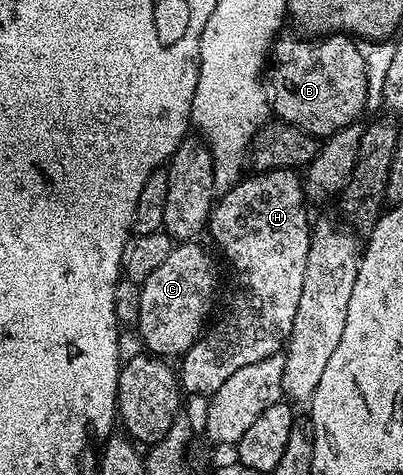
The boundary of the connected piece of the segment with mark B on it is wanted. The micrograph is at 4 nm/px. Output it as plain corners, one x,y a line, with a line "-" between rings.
342,32
311,42
298,42
291,34
276,37
269,51
269,106
276,119
295,125
315,139
327,140
352,125
362,112
367,102
367,62
359,51
360,43

